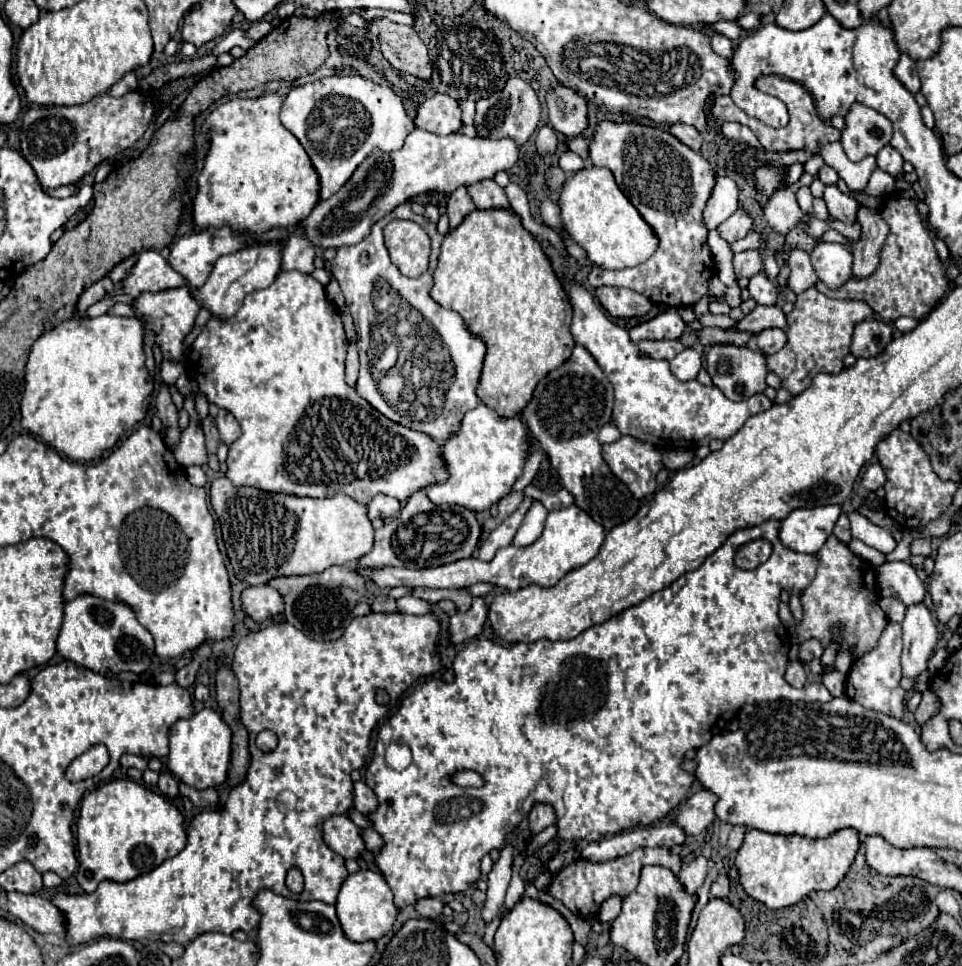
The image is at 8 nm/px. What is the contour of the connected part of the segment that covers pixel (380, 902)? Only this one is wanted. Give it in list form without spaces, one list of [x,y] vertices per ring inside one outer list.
[[[359,871],[349,875],[341,885],[335,907],[337,907],[337,917],[341,921],[341,927],[351,941],[381,939],[393,929],[395,917],[399,913],[399,909],[393,903],[393,891],[389,889],[383,875],[375,871]]]

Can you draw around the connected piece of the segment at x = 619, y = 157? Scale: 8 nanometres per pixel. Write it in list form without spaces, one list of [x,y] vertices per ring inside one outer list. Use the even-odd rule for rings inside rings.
[[[627,121],[597,123],[589,143],[589,161],[595,167],[611,169],[619,189],[659,237],[659,249],[645,263],[621,271],[593,267],[589,283],[593,287],[629,287],[653,303],[673,307],[697,303],[707,293],[709,279],[715,273],[715,263],[711,263],[713,257],[707,247],[707,229],[701,221],[701,213],[715,185],[715,173],[709,161],[665,129]]]

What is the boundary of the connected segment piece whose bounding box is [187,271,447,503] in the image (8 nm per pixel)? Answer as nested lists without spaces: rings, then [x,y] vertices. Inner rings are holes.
[[[281,271],[277,279],[271,283],[271,287],[249,293],[243,301],[243,307],[237,311],[235,319],[225,321],[225,323],[221,323],[217,317],[209,319],[203,333],[191,345],[191,351],[187,357],[187,373],[199,383],[199,389],[207,395],[211,403],[233,413],[241,425],[241,437],[233,445],[229,445],[229,479],[231,483],[235,483],[235,487],[257,487],[267,493],[287,493],[287,495],[297,495],[297,497],[333,497],[337,493],[345,493],[357,503],[369,503],[379,493],[405,501],[415,491],[429,487],[431,483],[447,481],[447,461],[443,459],[443,447],[437,441],[433,441],[429,435],[407,429],[387,419],[385,415],[375,411],[365,399],[361,399],[355,393],[355,389],[345,383],[345,355],[347,355],[347,339],[345,339],[343,323],[335,305],[329,303],[325,295],[325,287],[317,279],[299,271]],[[303,413],[305,413],[305,445],[285,445],[289,435],[295,431],[295,425],[301,421]]]

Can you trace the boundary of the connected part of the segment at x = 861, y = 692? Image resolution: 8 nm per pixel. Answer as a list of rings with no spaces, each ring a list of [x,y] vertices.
[[[889,623],[877,647],[851,665],[851,671],[847,675],[847,697],[867,709],[875,709],[901,719],[905,711],[905,691],[899,685],[901,677],[901,625]]]

